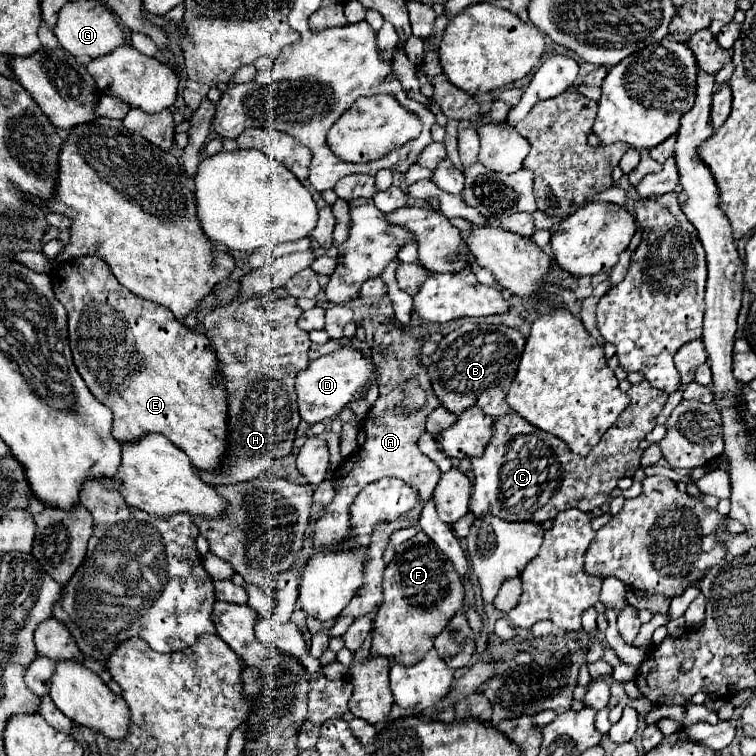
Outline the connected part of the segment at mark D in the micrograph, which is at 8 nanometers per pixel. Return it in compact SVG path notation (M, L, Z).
M339 347L335 353L311 361L309 367L301 371L295 379L301 419L313 425L337 417L337 413L345 405L349 405L351 397L369 383L373 373L375 373L375 365L371 365L371 359L367 359L361 351L355 351L355 347Z

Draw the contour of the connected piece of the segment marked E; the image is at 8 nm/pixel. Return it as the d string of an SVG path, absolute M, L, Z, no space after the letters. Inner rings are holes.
M77 257L61 263L51 271L57 301L69 315L69 345L75 367L97 401L113 411L113 437L121 443L137 441L145 433L161 433L175 447L183 449L191 463L201 469L217 469L221 453L225 453L227 431L227 393L225 383L217 379L217 357L211 341L187 329L169 309L145 301L125 289L109 265L99 257Z

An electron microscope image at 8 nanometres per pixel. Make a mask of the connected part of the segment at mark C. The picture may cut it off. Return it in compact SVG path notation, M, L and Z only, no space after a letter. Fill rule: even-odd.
M647 381L631 385L627 395L631 405L619 415L617 423L605 431L599 445L591 449L587 457L571 453L561 439L529 425L517 413L499 417L493 425L495 435L485 453L471 459L475 479L469 511L475 517L491 513L505 521L543 523L565 509L575 507L589 513L595 507L601 507L609 499L617 481L633 477L641 467L643 451L639 449L639 443L657 425L655 419L669 397L663 389L657 389Z

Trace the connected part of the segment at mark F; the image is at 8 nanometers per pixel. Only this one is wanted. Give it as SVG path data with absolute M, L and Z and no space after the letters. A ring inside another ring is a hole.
M419 531L413 539L397 547L397 555L383 575L383 595L381 609L373 619L371 655L393 657L403 665L415 665L419 657L433 649L433 639L463 607L465 589L463 579L457 575L449 559L425 533Z

